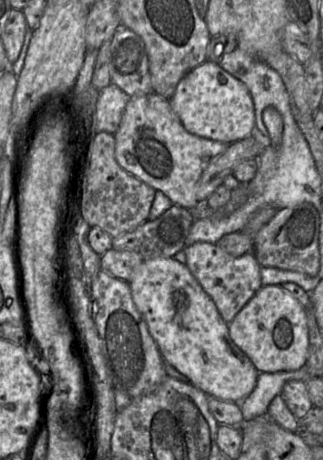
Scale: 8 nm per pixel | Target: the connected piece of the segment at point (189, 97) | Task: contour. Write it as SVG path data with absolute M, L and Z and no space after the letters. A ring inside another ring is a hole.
M205 61L187 73L169 101L184 128L202 138L230 145L249 137L255 126L254 103L248 88L215 62Z

